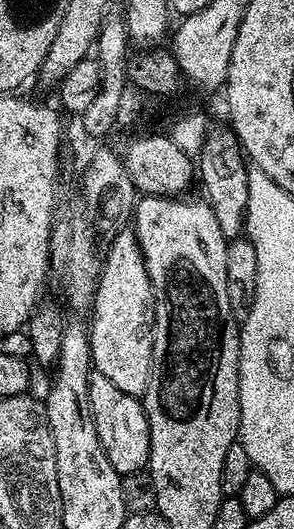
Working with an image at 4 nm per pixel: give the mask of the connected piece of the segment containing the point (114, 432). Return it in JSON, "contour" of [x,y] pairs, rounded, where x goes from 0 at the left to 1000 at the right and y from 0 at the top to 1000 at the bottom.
{"contour":[[[330,705],[310,707],[299,728],[299,758],[306,760],[306,786],[320,790],[327,819],[347,836],[354,856],[367,871],[381,871],[381,887],[422,900],[452,890],[480,890],[510,871],[510,805],[497,794],[497,771],[480,752],[422,743],[422,735],[395,735],[367,713]]]}

